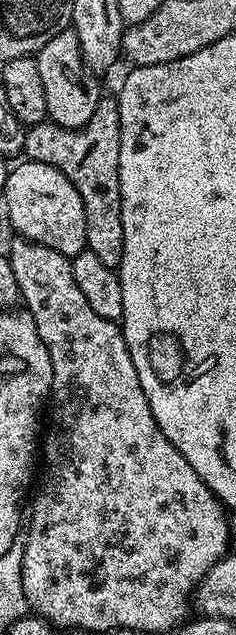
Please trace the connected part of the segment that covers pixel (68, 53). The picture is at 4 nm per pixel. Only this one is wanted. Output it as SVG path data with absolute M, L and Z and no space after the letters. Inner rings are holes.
M69 29L50 37L42 50L36 52L38 73L46 88L46 109L48 119L63 127L81 127L90 121L94 109L100 103L102 92L97 76L88 68L82 55L82 45L78 43L76 32Z

